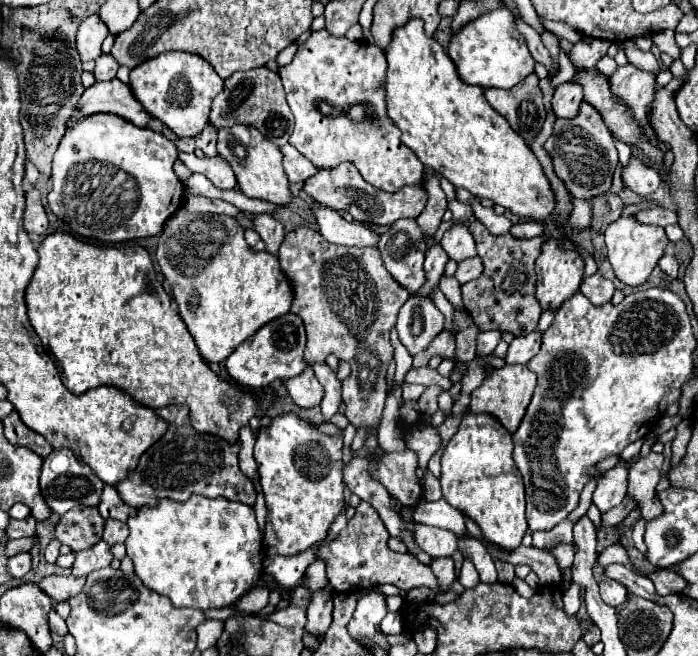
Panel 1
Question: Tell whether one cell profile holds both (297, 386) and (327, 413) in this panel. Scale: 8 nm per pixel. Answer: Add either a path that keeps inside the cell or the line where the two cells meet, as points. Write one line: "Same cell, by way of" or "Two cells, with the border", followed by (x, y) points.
Two cells, with the border (311, 366), (313, 372), (316, 374), (316, 379), (322, 384), (322, 387), (324, 388), (323, 399), (320, 403), (320, 406)

